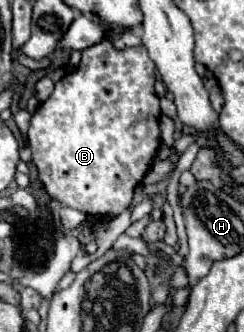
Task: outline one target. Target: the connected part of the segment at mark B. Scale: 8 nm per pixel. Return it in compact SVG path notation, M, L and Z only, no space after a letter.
M104 40L82 52L82 62L74 74L56 84L52 96L30 120L32 158L50 198L86 216L116 218L130 206L134 188L146 176L160 148L160 98L154 92L154 82L156 68L144 46L116 50L110 40Z

